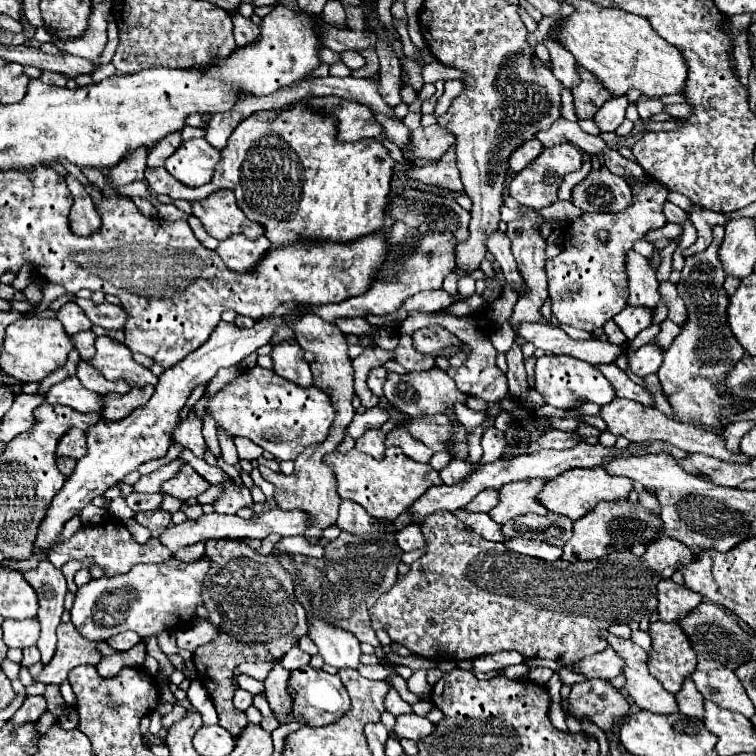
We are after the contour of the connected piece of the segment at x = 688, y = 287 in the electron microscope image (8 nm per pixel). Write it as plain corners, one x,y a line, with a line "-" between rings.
712,226
714,242
702,254
686,258
682,280
678,282
678,294
688,306
688,322
680,328
680,336
664,352
664,364
658,370
660,384
668,394
668,402
674,414
682,422
700,422
706,430
720,430
718,416
732,414
732,406
740,404
732,396
724,394
724,378
728,368
744,356
742,346
726,324
728,298
724,294
724,270
718,260
718,246
724,236
724,226

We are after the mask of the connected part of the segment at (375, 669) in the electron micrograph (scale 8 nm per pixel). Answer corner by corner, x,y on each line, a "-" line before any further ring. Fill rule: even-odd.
358,664
358,674
368,678
368,680
386,680
390,678
392,674
396,674
396,670
392,668
386,668
384,664
376,664
376,666
366,666
366,664

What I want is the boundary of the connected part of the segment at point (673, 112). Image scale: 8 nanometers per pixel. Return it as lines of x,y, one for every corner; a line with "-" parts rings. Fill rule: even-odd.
670,104
670,106
664,108
664,112
670,114
672,118
686,118
690,114
690,110
692,108
688,104

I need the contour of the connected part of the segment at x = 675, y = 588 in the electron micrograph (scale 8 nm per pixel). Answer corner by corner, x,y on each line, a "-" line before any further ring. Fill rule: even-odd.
660,580
658,582
658,616
662,622
676,622
690,614
704,598
698,592
688,590
676,582

